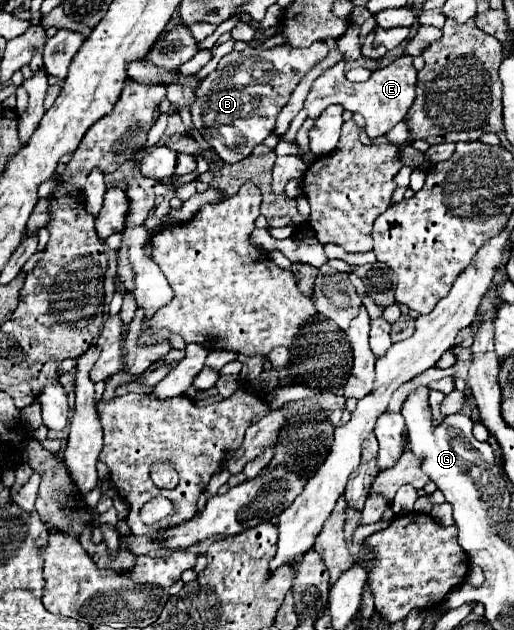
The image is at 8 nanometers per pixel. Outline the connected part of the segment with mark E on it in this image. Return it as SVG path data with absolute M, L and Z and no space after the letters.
M400 57L400 59L392 61L390 65L386 65L382 69L376 69L368 81L364 81L364 83L350 83L344 77L342 61L340 61L334 67L330 67L328 71L324 71L312 83L312 89L308 91L302 109L308 113L308 117L316 119L320 115L320 111L324 111L324 107L328 107L330 103L340 103L344 109L364 117L366 133L368 133L368 137L374 139L374 137L386 135L396 123L400 123L404 119L406 111L410 109L410 105L414 101L416 73L418 71L412 65L412 57Z

